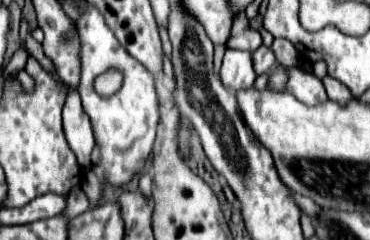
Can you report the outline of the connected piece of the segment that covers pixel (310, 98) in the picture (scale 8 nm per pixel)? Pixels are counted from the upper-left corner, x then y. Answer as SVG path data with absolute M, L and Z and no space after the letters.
M294 66L294 68L288 68L288 76L290 76L288 78L288 92L294 94L300 102L314 106L314 104L328 100L322 82L314 74L302 72L300 68Z

